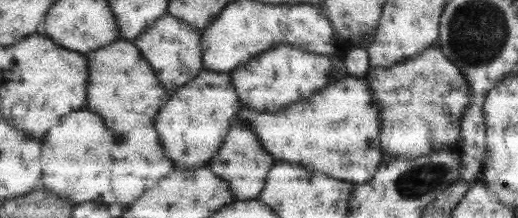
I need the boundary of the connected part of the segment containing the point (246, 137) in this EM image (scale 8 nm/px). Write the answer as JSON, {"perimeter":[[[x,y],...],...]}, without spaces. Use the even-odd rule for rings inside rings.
{"perimeter":[[[237,117],[229,124],[229,129],[223,137],[219,151],[215,157],[211,157],[208,161],[209,169],[227,184],[235,200],[239,201],[253,200],[257,197],[263,189],[265,176],[273,162],[274,159],[271,159],[271,156],[263,149],[257,136],[253,135],[251,128],[247,127],[247,124],[237,121]]]}

